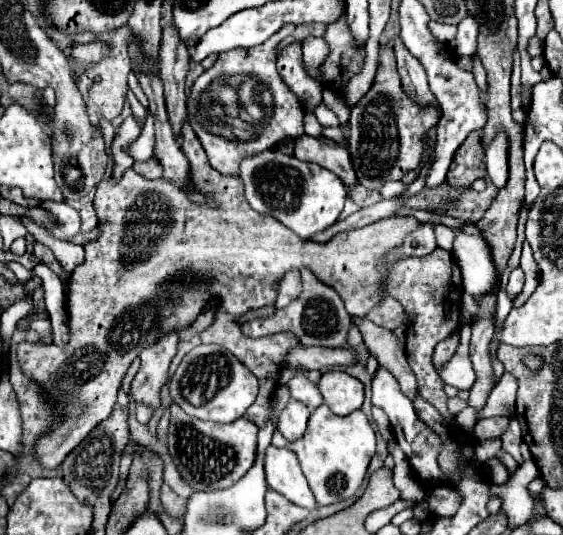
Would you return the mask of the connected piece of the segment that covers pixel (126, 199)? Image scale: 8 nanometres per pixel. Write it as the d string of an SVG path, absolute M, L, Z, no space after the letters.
M185 122L183 124L183 152L187 160L191 162L191 184L199 188L207 204L199 206L193 204L185 192L181 192L175 184L167 184L165 180L147 180L143 176L137 176L133 168L129 168L119 182L113 178L103 180L95 194L95 210L99 216L101 226L101 238L85 244L85 262L77 266L69 278L69 294L65 302L67 310L67 328L69 328L69 342L65 346L39 346L33 342L21 342L17 346L19 354L19 366L21 372L37 382L43 390L43 396L55 406L55 412L59 414L61 422L55 424L51 430L47 430L37 442L35 453L43 468L53 470L59 466L65 456L103 420L109 418L117 392L121 386L121 380L131 366L131 362L141 354L143 348L151 346L161 338L163 334L171 330L183 330L187 328L193 318L197 318L203 310L203 306L211 298L221 300L221 312L217 314L213 326L209 326L201 340L203 344L219 344L225 350L229 350L245 368L249 368L251 374L259 378L259 396L255 404L247 410L245 418L249 418L259 428L267 422L269 402L271 394L277 388L277 378L281 372L281 360L289 352L289 348L299 346L297 338L289 332L257 338L255 342L239 332L239 324L235 322L237 316L251 308L259 308L265 304L275 302L275 282L291 268L309 268L313 274L327 286L335 288L341 296L347 312L351 316L363 318L383 296L379 294L379 272L377 272L377 260L385 256L389 250L401 244L401 240L413 232L419 222L413 216L393 216L383 218L375 224L337 234L331 242L315 244L301 240L293 230L285 228L281 222L277 222L273 216L257 214L253 208L249 208L245 196L243 196L243 184L239 176L225 176L211 168L207 154L203 146L199 144L199 138L195 136L193 128Z

